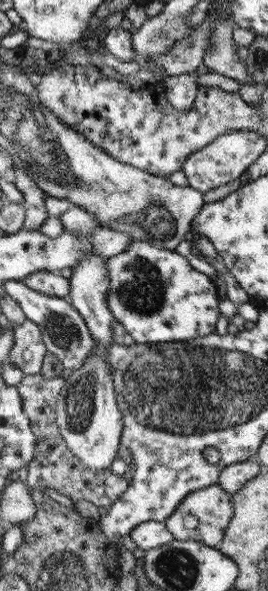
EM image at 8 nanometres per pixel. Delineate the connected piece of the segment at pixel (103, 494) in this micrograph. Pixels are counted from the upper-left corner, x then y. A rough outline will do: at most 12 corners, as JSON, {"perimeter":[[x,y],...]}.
{"perimeter":[[65,379],[16,385],[37,451],[30,491],[111,508],[130,485],[88,469],[65,444],[55,405]]}

